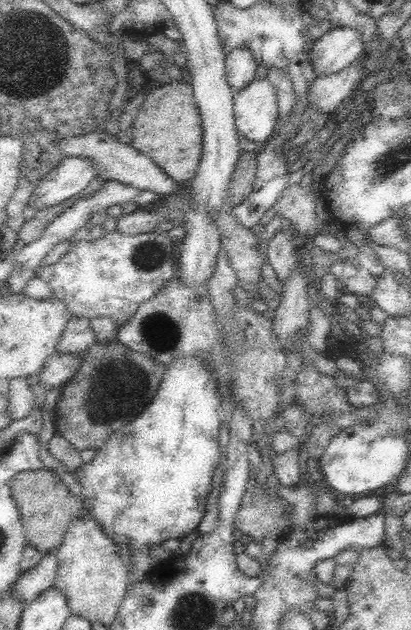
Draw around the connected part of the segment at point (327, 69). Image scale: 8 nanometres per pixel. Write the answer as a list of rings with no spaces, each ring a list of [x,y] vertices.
[[[332,26],[322,37],[313,40],[310,60],[319,75],[330,75],[342,71],[368,52],[360,31]]]

